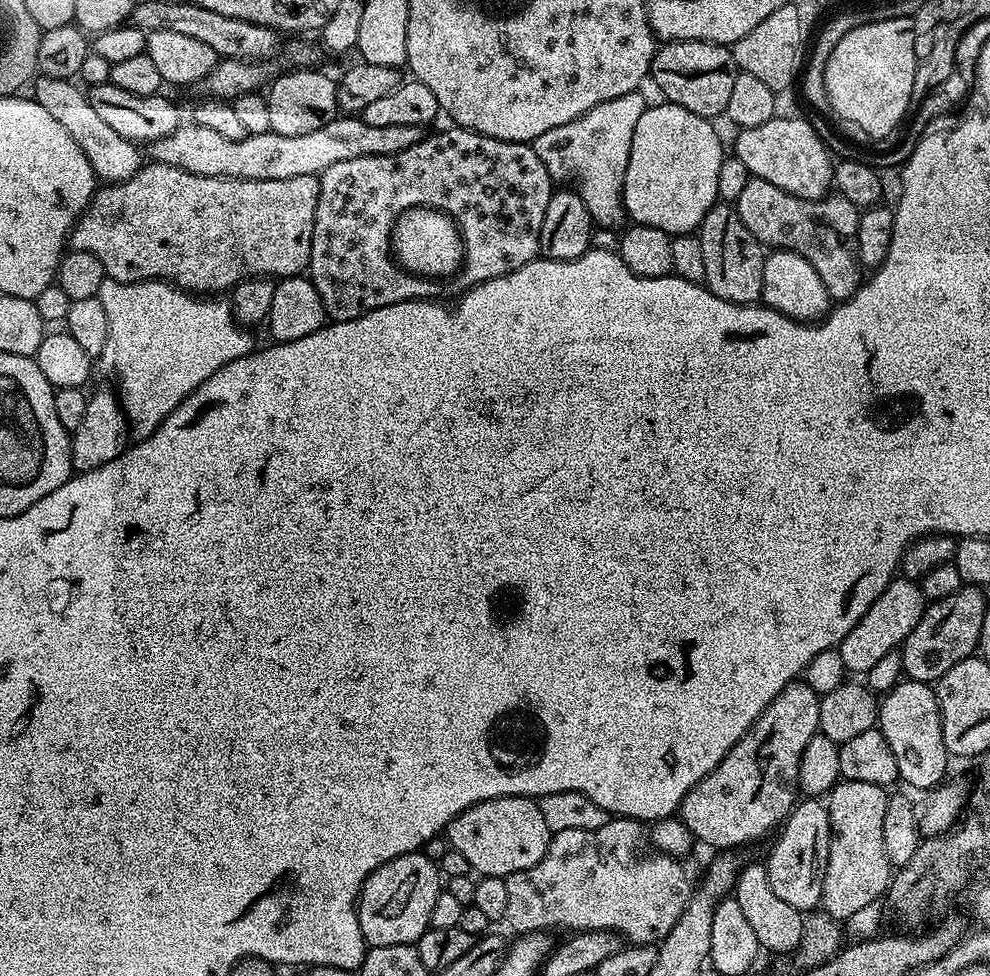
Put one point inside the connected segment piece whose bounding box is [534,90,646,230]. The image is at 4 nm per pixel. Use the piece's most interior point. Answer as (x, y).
(593, 151)

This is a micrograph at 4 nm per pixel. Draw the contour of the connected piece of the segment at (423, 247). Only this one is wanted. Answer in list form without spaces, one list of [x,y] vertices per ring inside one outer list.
[[[409,208],[396,220],[392,251],[399,267],[422,278],[451,277],[463,263],[463,240],[450,217],[434,208]]]

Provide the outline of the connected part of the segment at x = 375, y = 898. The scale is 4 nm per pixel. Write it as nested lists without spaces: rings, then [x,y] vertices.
[[[423,851],[407,852],[374,870],[360,887],[356,917],[368,948],[415,944],[430,927],[430,910],[434,910],[434,898],[442,891],[442,873],[435,859],[424,856]]]

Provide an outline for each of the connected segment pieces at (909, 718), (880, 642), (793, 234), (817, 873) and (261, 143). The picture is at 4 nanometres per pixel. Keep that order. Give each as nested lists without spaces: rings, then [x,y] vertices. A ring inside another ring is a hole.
[[[907,678],[895,684],[878,704],[878,727],[890,742],[890,750],[898,762],[898,777],[912,788],[931,790],[945,779],[950,757],[942,738],[942,718],[933,685]]]
[[[892,579],[886,591],[874,602],[874,606],[870,606],[870,610],[862,614],[858,626],[854,626],[854,630],[850,630],[850,634],[846,634],[846,638],[839,644],[845,669],[849,673],[867,674],[870,666],[875,666],[885,654],[897,651],[910,634],[910,630],[918,626],[925,607],[926,601],[917,581]]]
[[[749,178],[742,194],[734,201],[734,207],[746,230],[750,230],[760,244],[772,250],[788,248],[802,254],[802,258],[814,266],[818,278],[822,278],[822,286],[826,286],[833,301],[848,300],[860,289],[862,265],[856,255],[860,212],[844,196],[829,194],[823,200],[807,200],[778,190],[778,186],[770,186],[765,180]]]
[[[804,798],[788,814],[779,829],[772,853],[766,859],[770,874],[770,887],[774,894],[789,906],[794,906],[801,914],[808,914],[820,904],[822,898],[822,878],[826,878],[826,862],[832,841],[828,805],[816,798]]]
[[[340,114],[335,120],[326,122],[319,130],[311,134],[298,134],[295,138],[283,136],[277,132],[246,135],[241,140],[222,138],[215,130],[206,130],[206,126],[198,126],[191,122],[181,123],[174,134],[166,134],[166,138],[158,138],[153,144],[147,145],[153,161],[166,166],[178,166],[184,172],[199,176],[224,176],[228,180],[273,180],[274,178],[302,178],[302,174],[319,176],[330,166],[338,162],[346,162],[349,158],[366,158],[367,156],[389,156],[402,150],[410,150],[422,138],[421,129],[414,126],[370,126],[356,114]]]

